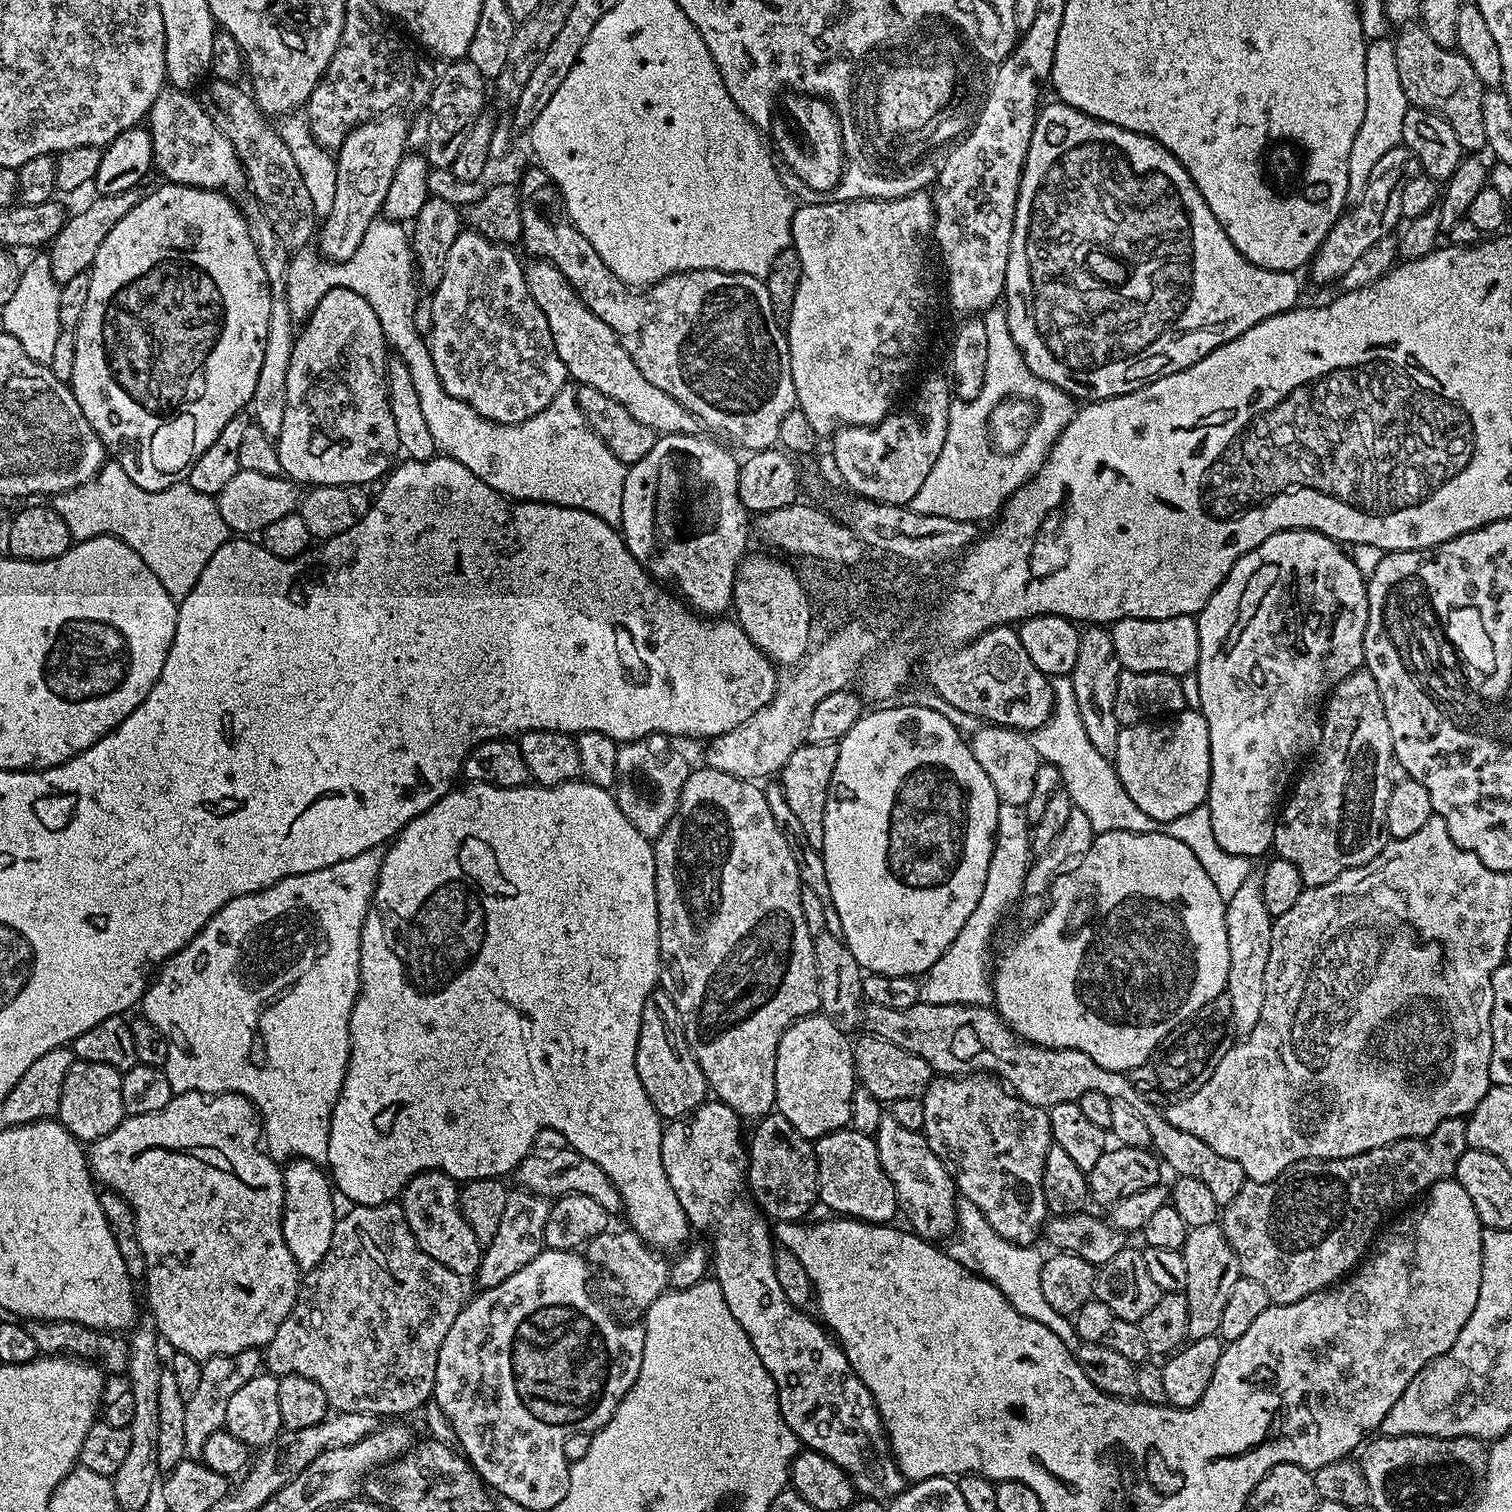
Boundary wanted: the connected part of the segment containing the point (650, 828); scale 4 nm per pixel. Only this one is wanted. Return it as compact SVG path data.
M663 734L644 736L641 740L629 740L618 747L616 759L616 782L614 795L616 804L626 814L630 826L638 834L655 838L674 818L682 786L690 771L690 764L678 749L672 748L673 741Z

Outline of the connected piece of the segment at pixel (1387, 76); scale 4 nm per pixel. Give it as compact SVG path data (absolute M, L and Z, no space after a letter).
M1391 37L1374 39L1366 50L1366 114L1362 114L1362 126L1354 134L1354 146L1350 146L1348 167L1348 200L1362 198L1366 182L1370 182L1370 170L1390 150L1401 147L1402 122L1409 110L1406 94L1402 94L1402 82L1398 82L1398 62L1395 41Z

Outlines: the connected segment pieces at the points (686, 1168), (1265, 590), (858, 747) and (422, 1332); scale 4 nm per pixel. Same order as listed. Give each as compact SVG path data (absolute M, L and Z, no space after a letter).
M715 1098L698 1105L695 1112L671 1121L662 1138L662 1166L666 1166L670 1186L674 1186L674 1194L678 1194L682 1210L686 1210L689 1225L712 1235L710 1264L714 1278L722 1290L722 1298L726 1298L726 1306L730 1306L730 1314L738 1318L738 1326L746 1330L750 1346L758 1350L762 1366L766 1366L770 1378L774 1378L778 1406L787 1426L805 1449L830 1458L830 1462L842 1469L861 1497L891 1501L893 1496L904 1491L906 1481L892 1456L888 1435L884 1433L884 1423L870 1390L866 1390L862 1378L854 1374L846 1354L826 1331L825 1325L819 1319L811 1320L803 1307L790 1303L786 1294L782 1294L778 1274L774 1274L773 1229L764 1213L746 1195L746 1136L740 1133L740 1124L741 1117Z
M1305 528L1274 534L1266 538L1262 546L1242 554L1242 558L1234 562L1230 574L1226 574L1218 590L1214 590L1210 602L1206 602L1204 609L1196 616L1198 666L1194 675L1198 678L1198 698L1200 699L1198 710L1206 718L1206 726L1210 730L1210 770L1212 773L1206 806L1210 810L1210 826L1214 826L1214 838L1218 838L1218 846L1222 846L1222 850L1230 854L1257 858L1256 856L1272 848L1274 829L1276 829L1274 817L1277 815L1278 805L1285 799L1298 765L1320 742L1322 701L1334 686L1338 686L1338 682L1342 682L1342 678L1364 668L1364 631L1367 621L1368 586L1366 578L1358 574L1358 566L1354 566L1351 555L1326 534Z
M918 702L904 704L901 708L880 706L877 712L865 711L858 722L838 742L838 762L834 762L834 774L830 778L830 790L826 794L826 818L824 819L824 846L822 855L826 866L826 882L830 882L830 898L838 919L842 922L843 942L854 954L861 969L865 973L877 972L891 976L919 977L942 954L946 954L946 946L958 938L966 918L974 914L974 906L978 906L978 898L982 898L982 886L986 886L986 870L990 870L990 854L996 841L998 826L998 810L1002 807L994 785L982 766L978 766L978 758L974 758L972 745L964 740L961 729L955 728L949 720L942 718L938 710L923 708Z
M399 1203L379 1204L378 1206L366 1206L358 1204L349 1207L349 1212L339 1217L334 1226L334 1238L330 1242L330 1250L326 1250L326 1258L318 1266L307 1269L303 1273L300 1282L300 1293L296 1295L294 1306L290 1314L278 1326L278 1334L263 1353L262 1360L266 1365L267 1371L271 1375L279 1378L282 1376L301 1376L310 1378L310 1382L318 1382L328 1399L329 1409L338 1412L365 1412L377 1418L404 1418L407 1412L423 1409L424 1405L433 1399L432 1391L436 1381L436 1363L438 1362L438 1350L442 1350L442 1341L446 1339L446 1333L450 1326L454 1326L454 1318L458 1318L460 1309L466 1303L464 1296L465 1281L458 1274L446 1270L442 1262L434 1262L422 1246L414 1238L410 1226L404 1217L404 1211L401 1210Z

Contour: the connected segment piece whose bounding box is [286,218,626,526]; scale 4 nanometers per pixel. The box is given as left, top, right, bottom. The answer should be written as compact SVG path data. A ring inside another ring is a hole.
M373 220L362 238L362 246L345 260L329 262L308 246L291 253L286 274L286 306L290 308L293 321L307 320L331 288L354 290L354 294L362 294L362 298L370 302L370 310L378 314L384 341L402 362L406 362L406 370L410 370L410 378L414 378L418 402L424 404L426 424L436 424L434 442L444 440L444 451L452 448L448 455L451 459L468 456L466 470L510 500L564 496L564 502L558 502L558 506L581 508L602 518L602 522L620 525L626 465L588 425L576 404L575 387L565 386L546 410L534 414L534 418L526 418L526 422L499 424L480 416L478 410L454 398L442 386L438 370L432 368L427 339L416 329L418 280L414 275L410 232L401 221Z

